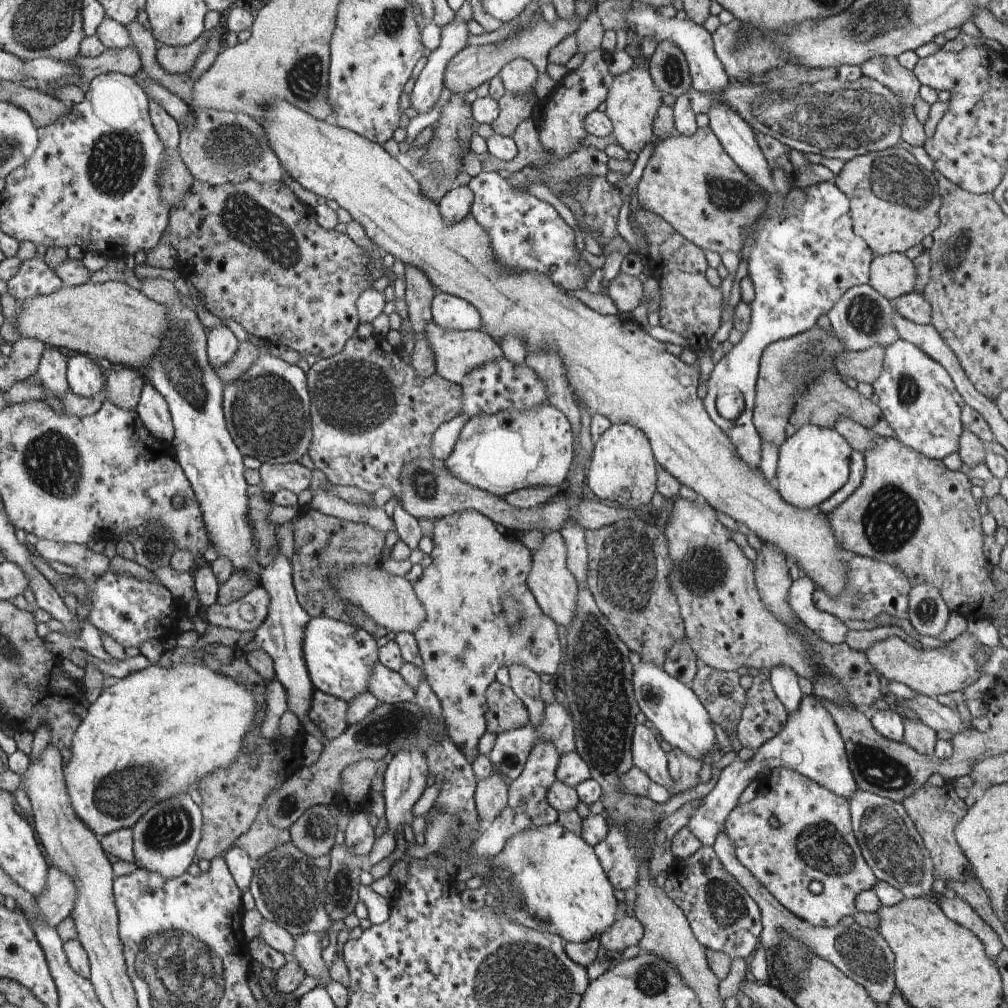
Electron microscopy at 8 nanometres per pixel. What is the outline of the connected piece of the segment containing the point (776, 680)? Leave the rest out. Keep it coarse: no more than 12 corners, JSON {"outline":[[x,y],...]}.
{"outline":[[775,666],[772,690],[788,715],[798,710],[803,693],[790,666]]}

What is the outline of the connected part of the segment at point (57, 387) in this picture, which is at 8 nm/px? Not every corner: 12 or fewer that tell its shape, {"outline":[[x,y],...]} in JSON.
{"outline":[[45,349],[38,365],[42,387],[63,396],[69,390],[69,353]]}

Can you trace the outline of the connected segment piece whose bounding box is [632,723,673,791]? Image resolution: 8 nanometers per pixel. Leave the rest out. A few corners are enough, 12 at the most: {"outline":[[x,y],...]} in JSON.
{"outline":[[635,726],[634,766],[652,782],[673,790],[667,752],[654,732]]}

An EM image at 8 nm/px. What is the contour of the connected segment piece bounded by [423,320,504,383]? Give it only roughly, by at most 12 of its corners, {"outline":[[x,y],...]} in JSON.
{"outline":[[444,330],[426,336],[436,373],[462,382],[471,370],[504,358],[482,330]]}

